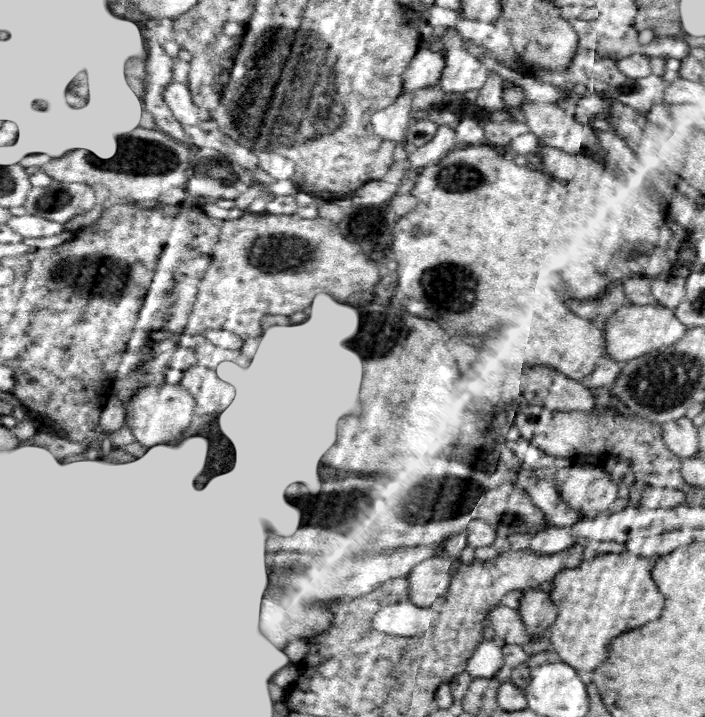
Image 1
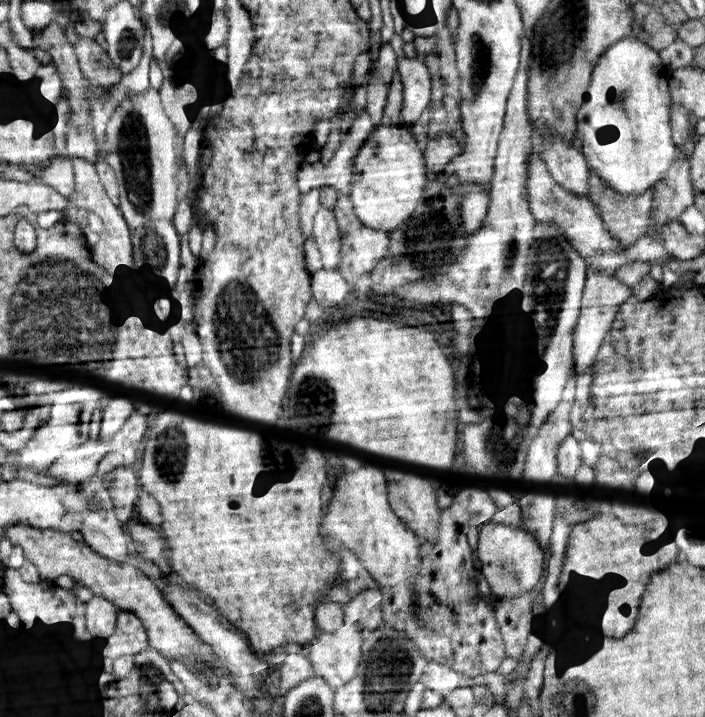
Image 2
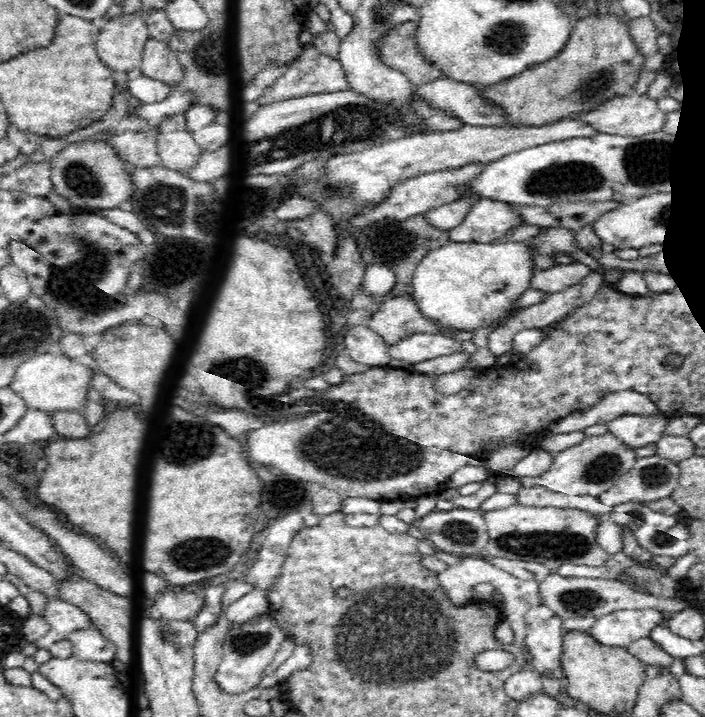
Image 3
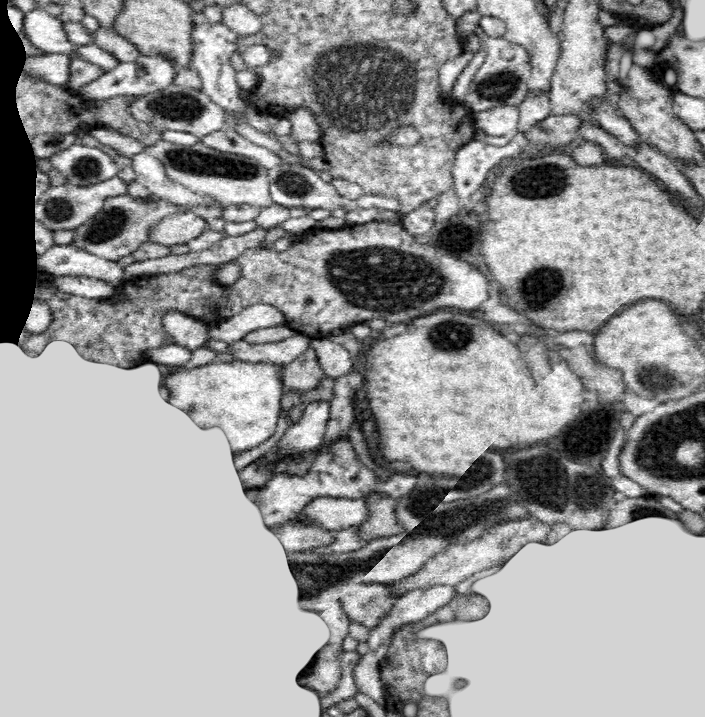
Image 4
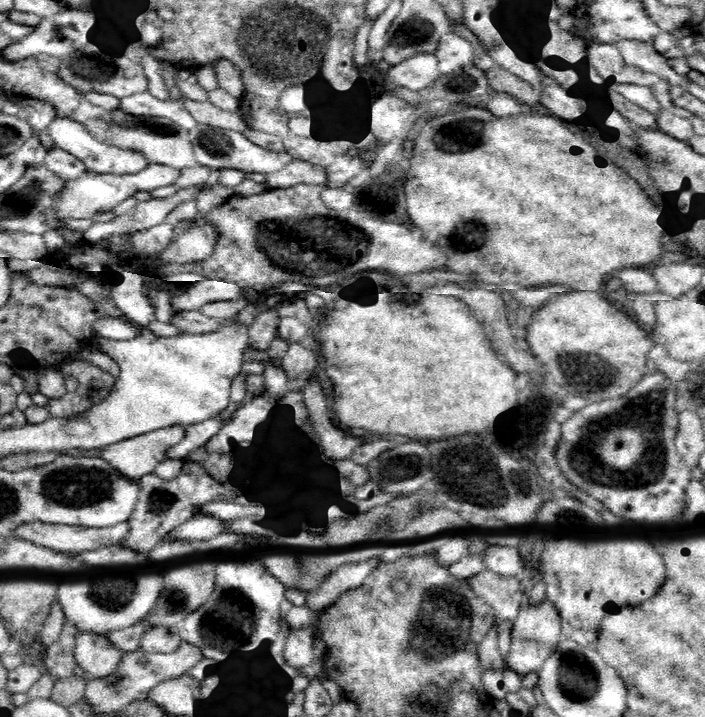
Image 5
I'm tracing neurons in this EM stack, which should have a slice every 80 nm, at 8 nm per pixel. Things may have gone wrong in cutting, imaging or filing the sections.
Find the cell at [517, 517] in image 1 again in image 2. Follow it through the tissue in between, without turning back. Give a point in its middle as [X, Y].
[541, 466]

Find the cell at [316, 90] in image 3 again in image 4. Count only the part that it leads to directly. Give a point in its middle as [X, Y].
[367, 603]

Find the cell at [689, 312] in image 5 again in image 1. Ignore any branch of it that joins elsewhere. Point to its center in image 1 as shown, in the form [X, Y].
[634, 330]

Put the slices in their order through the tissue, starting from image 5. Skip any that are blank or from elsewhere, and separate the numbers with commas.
5, 4, 3, 2, 1

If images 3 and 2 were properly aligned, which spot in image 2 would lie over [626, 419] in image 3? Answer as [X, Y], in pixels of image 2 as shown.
[233, 32]

